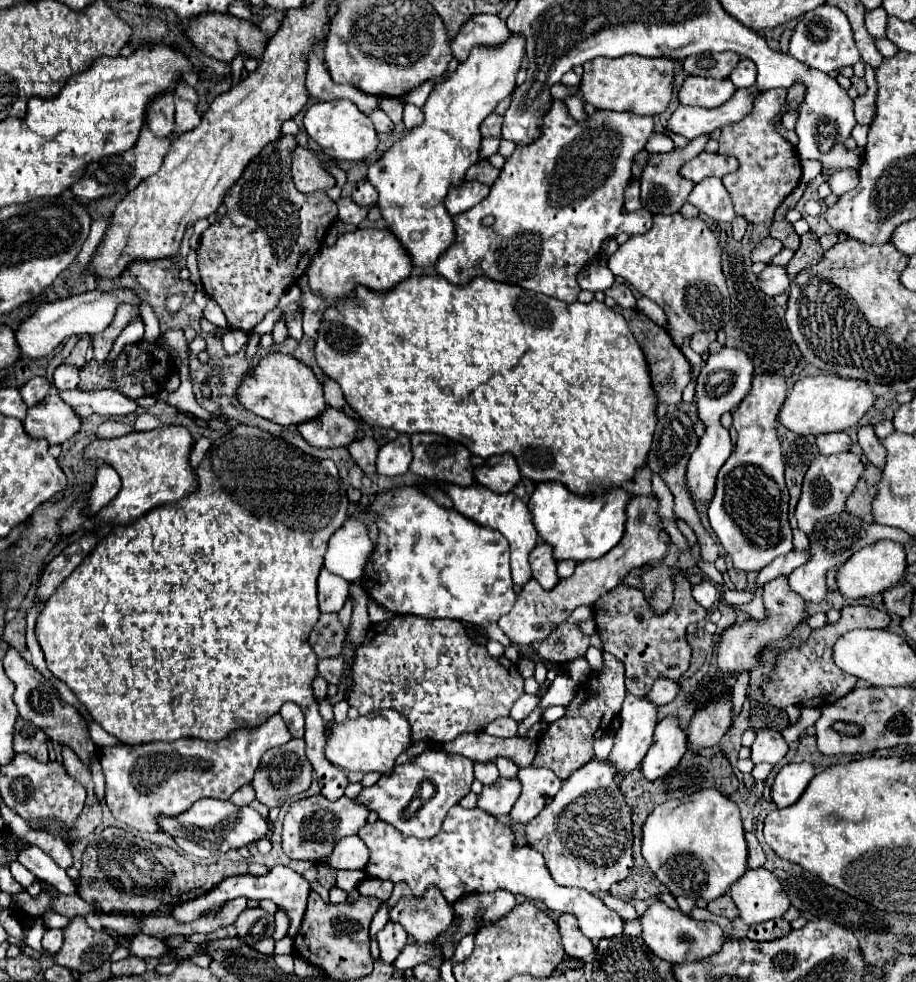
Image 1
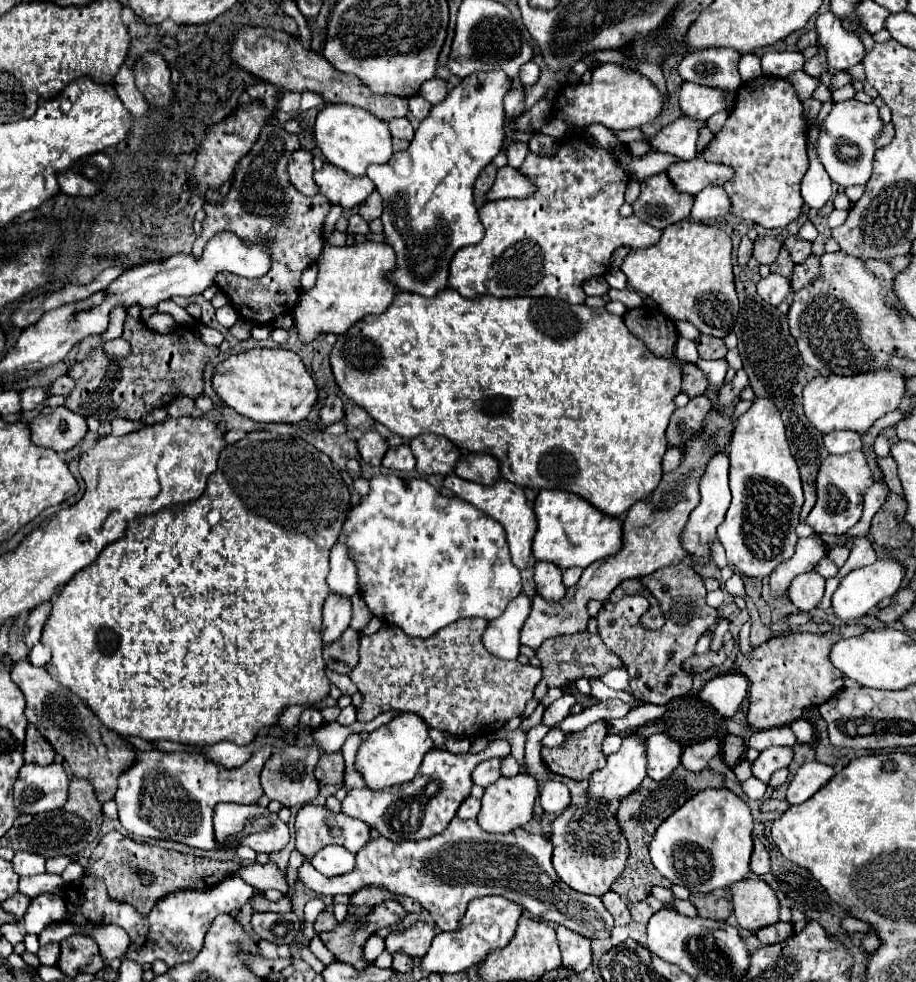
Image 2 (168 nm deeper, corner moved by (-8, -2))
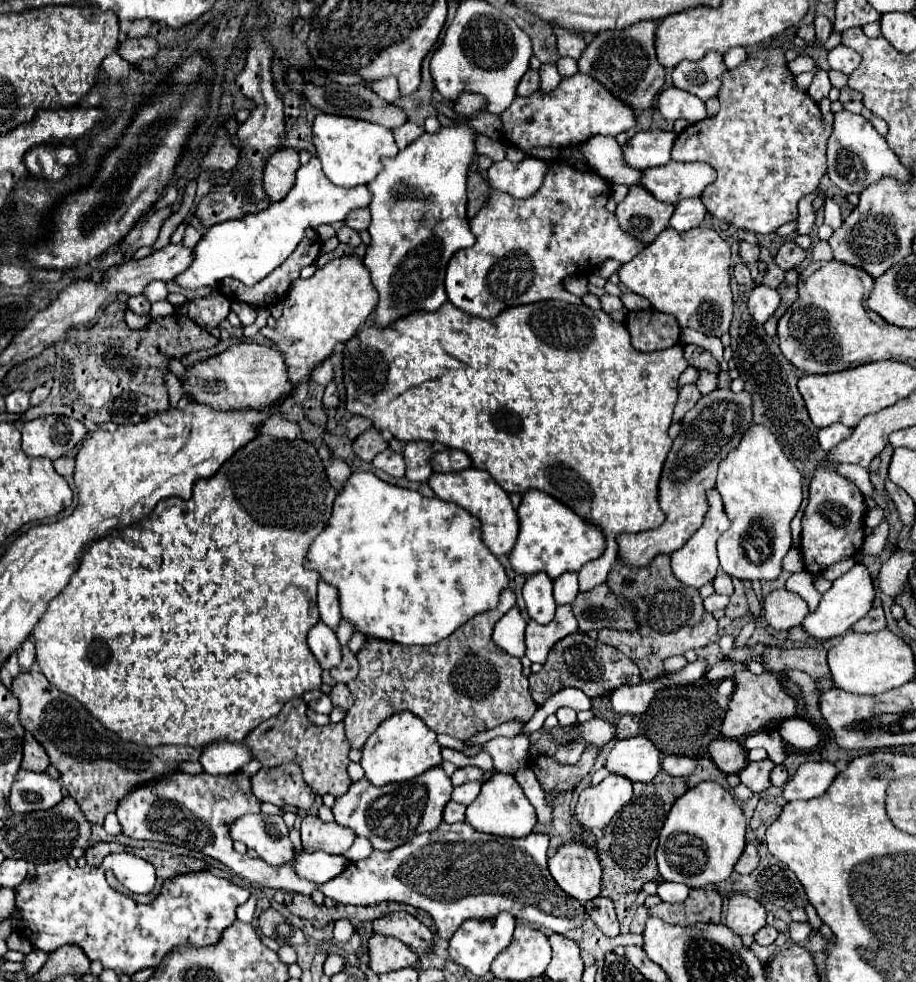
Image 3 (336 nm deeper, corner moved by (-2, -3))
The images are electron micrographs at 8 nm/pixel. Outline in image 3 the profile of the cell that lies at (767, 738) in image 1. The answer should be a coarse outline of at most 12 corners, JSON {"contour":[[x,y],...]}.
{"contour":[[770,759],[748,763],[738,773],[754,793],[770,787]]}

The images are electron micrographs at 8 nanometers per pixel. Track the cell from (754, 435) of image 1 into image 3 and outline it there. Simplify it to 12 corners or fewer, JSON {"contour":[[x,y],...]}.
{"contour":[[764,425],[720,463],[720,567],[776,579],[802,475]]}

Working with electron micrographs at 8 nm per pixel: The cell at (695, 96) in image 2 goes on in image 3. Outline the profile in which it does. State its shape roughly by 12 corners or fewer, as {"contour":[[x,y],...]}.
{"contour":[[678,87],[660,93],[666,121],[706,119],[704,101]]}

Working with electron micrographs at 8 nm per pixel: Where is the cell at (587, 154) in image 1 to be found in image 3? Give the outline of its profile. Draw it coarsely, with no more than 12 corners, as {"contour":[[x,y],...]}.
{"contour":[[554,163],[532,197],[490,187],[446,269],[472,317],[546,299],[646,245],[610,183]]}

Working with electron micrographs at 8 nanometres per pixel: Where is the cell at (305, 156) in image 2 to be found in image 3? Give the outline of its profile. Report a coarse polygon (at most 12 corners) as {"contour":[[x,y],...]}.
{"contour":[[278,149],[264,167],[264,191],[280,201],[294,185],[298,151]]}

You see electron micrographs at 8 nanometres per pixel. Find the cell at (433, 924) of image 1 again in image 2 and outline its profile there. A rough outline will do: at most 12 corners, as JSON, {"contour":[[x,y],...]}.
{"contour":[[420,920],[386,936],[390,954],[418,958],[428,952],[436,928]]}

